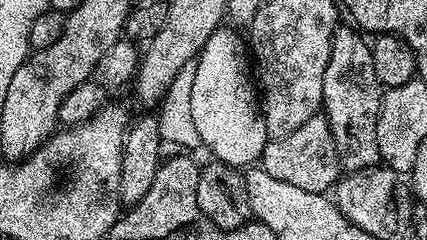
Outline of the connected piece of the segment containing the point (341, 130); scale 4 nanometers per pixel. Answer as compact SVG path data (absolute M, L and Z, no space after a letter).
M337 24L332 35L330 63L326 63L326 75L322 83L322 113L330 123L336 152L340 154L341 170L358 173L361 169L370 169L381 164L377 126L382 86L378 75L374 75L371 44L367 40L364 42L363 32L357 31L351 24L348 25Z

